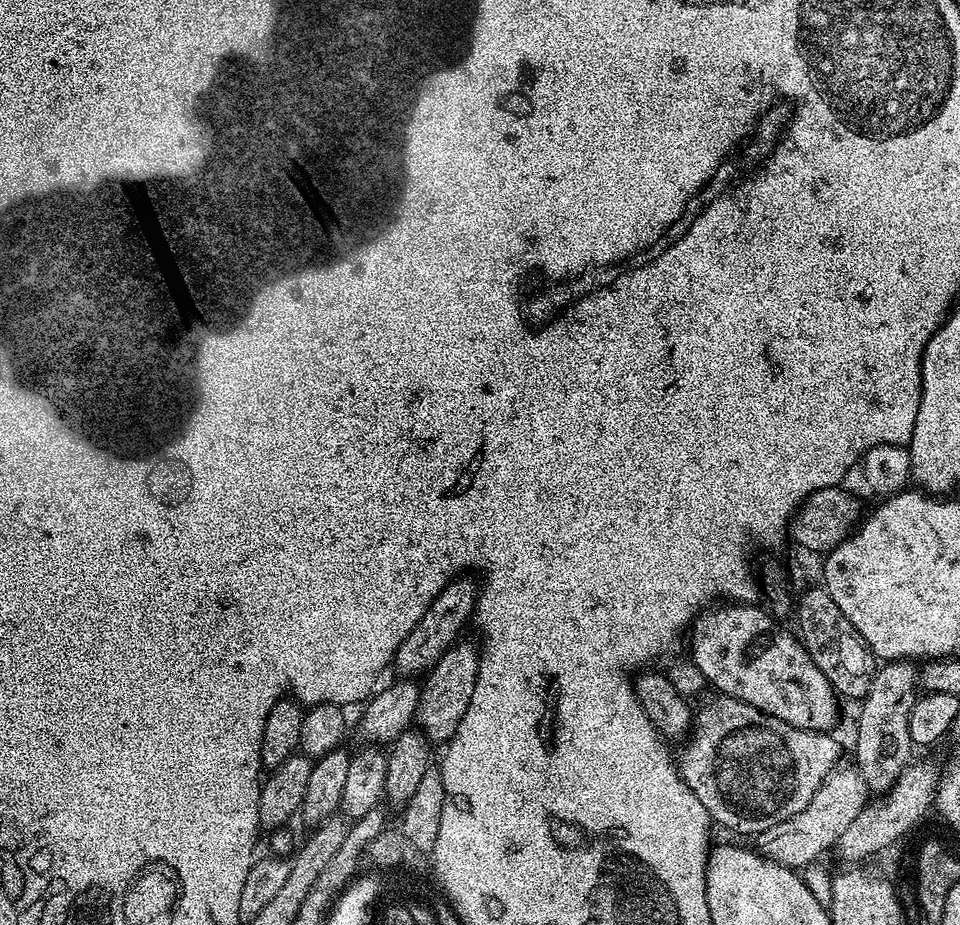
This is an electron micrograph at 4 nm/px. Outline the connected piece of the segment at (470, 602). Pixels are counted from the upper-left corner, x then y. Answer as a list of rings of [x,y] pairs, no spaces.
[[[464,574],[451,580],[438,594],[438,598],[434,598],[434,602],[430,602],[430,606],[426,610],[426,614],[422,614],[418,626],[414,626],[414,630],[410,630],[410,634],[406,634],[402,646],[398,646],[394,661],[394,668],[400,671],[397,673],[401,677],[416,678],[421,674],[426,674],[440,661],[442,654],[446,654],[446,650],[457,643],[459,636],[456,635],[463,630],[467,620],[469,623],[473,619],[476,609],[478,584],[477,581],[472,581],[472,578],[471,575]]]

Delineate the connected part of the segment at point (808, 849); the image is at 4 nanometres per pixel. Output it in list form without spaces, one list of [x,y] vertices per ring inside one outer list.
[[[852,766],[844,767],[837,767],[824,779],[814,798],[810,798],[810,806],[806,806],[806,810],[798,810],[798,814],[786,818],[786,822],[778,822],[778,826],[756,833],[754,844],[757,844],[755,847],[760,855],[787,868],[804,870],[807,864],[814,863],[827,848],[829,851],[835,845],[838,838],[842,838],[842,833],[849,828],[850,822],[854,822],[854,818],[858,818],[870,798],[859,771]]]

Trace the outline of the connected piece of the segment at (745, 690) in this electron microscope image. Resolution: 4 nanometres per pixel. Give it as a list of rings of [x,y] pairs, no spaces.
[[[726,602],[707,609],[697,619],[690,634],[697,670],[717,688],[717,693],[746,702],[798,730],[831,733],[840,720],[837,689],[814,666],[799,639],[779,628],[763,607],[756,607],[755,603]]]

